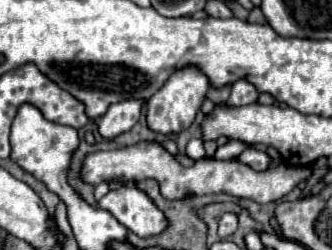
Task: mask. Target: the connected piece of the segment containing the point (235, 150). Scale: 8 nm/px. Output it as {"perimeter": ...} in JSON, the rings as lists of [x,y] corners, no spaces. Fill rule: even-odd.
{"perimeter":[[[229,141],[227,145],[221,145],[221,147],[217,149],[215,157],[217,157],[217,159],[237,159],[243,149],[245,149],[243,143],[239,143],[239,141]]]}

